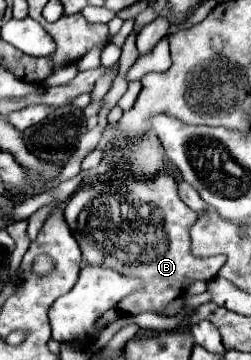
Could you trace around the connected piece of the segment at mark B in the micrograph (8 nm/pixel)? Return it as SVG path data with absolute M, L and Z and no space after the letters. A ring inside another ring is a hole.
M157 174L153 180L147 182L133 182L123 186L85 186L77 194L73 194L65 208L63 208L65 222L77 240L83 260L87 264L99 264L121 272L125 276L141 278L143 288L125 296L117 310L125 314L141 314L141 312L161 312L171 300L181 296L193 282L209 282L217 276L219 268L225 264L225 256L211 256L211 258L195 258L191 254L191 236L189 230L195 224L197 216L177 194L177 182L169 174Z

